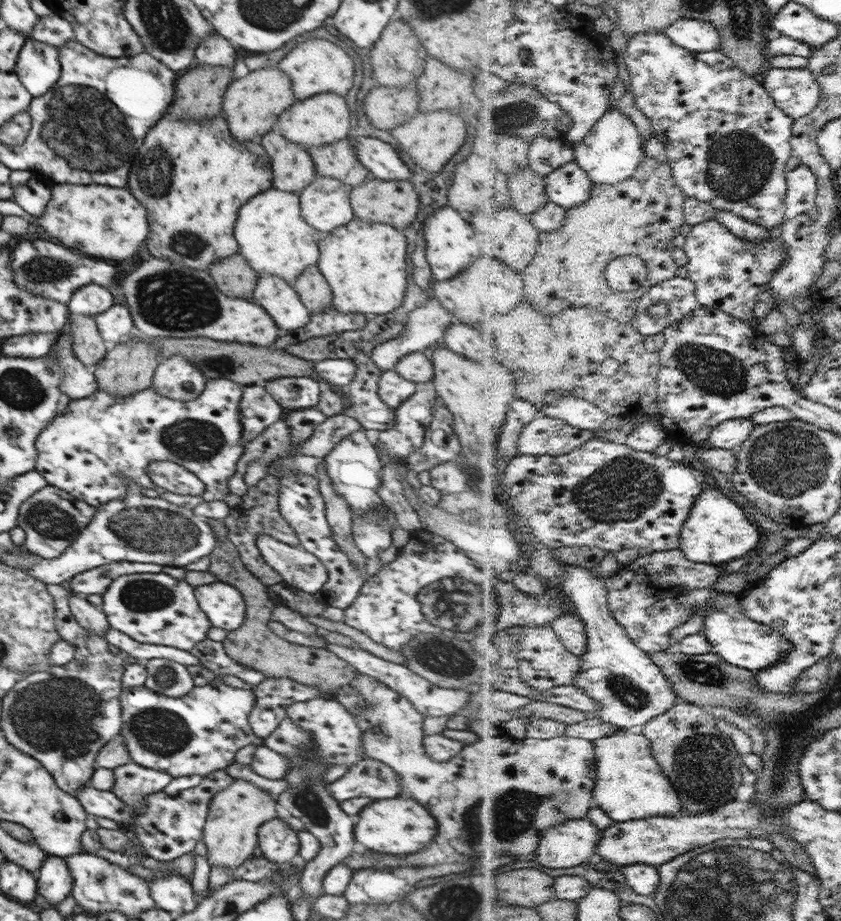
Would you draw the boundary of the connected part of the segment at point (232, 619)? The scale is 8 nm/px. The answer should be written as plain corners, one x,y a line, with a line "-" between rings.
218,580
194,587
198,604
211,626
232,632
246,620
246,604
234,584

